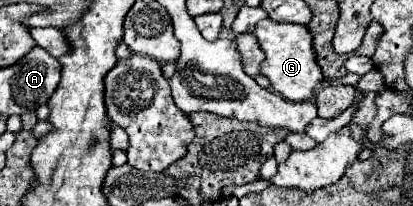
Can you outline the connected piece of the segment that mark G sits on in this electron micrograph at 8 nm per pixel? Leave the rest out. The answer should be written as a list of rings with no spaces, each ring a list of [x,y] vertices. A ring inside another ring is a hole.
[[[263,19],[255,27],[255,37],[265,53],[265,61],[261,65],[261,73],[269,77],[273,89],[283,95],[287,101],[311,101],[315,91],[323,83],[321,67],[317,65],[313,51],[313,35],[307,25],[291,25],[277,23],[271,19]]]

